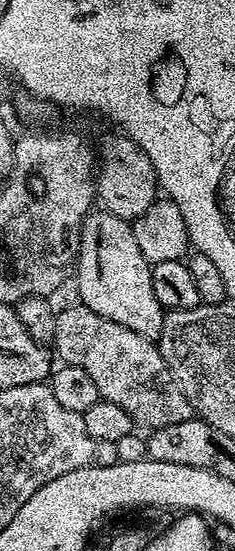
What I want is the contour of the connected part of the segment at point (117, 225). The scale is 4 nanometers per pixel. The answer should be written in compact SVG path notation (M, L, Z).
M102 208L84 219L83 227L79 229L78 301L97 312L97 316L105 316L105 320L113 320L141 336L155 340L161 332L165 311L157 296L153 296L151 267L152 263L141 256L141 248L137 248L130 222L108 214Z

